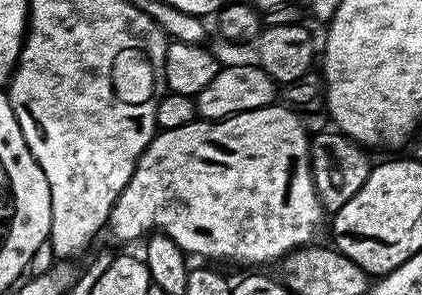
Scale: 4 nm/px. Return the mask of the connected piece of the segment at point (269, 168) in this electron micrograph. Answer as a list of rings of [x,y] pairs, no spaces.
[[[275,103],[268,107],[257,108],[256,111],[244,111],[235,117],[229,117],[223,121],[204,121],[195,119],[184,127],[175,129],[163,129],[155,132],[150,146],[142,153],[138,165],[134,169],[132,179],[128,187],[120,195],[120,199],[112,207],[108,222],[109,232],[114,232],[122,241],[134,241],[141,237],[142,233],[159,231],[170,237],[182,251],[188,255],[200,255],[212,259],[226,259],[238,263],[268,263],[277,262],[294,249],[305,248],[317,237],[316,231],[324,218],[322,203],[315,191],[314,181],[311,179],[310,167],[310,133],[307,132],[297,113],[293,108],[285,104]]]

